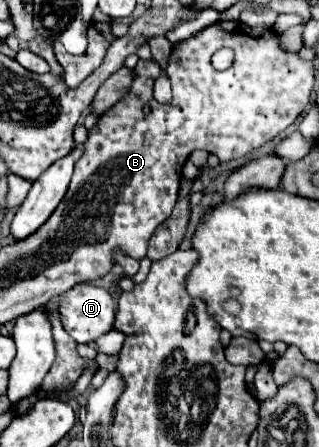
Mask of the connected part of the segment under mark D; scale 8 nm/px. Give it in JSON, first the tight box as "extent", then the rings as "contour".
{"extent":[59,283,115,343],"contour":[[[79,283],[75,287],[71,287],[69,291],[59,295],[59,315],[61,315],[61,323],[65,327],[65,331],[77,341],[77,343],[89,343],[99,339],[101,335],[109,333],[113,329],[113,321],[115,321],[115,301],[109,295],[107,289],[91,285],[91,283]]]}

